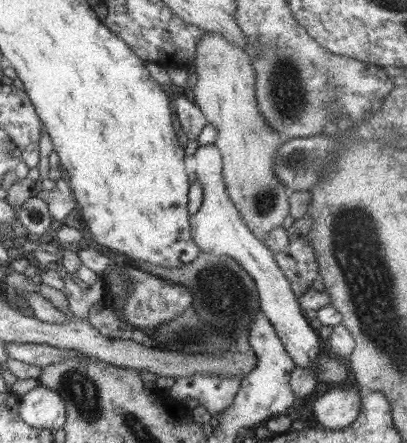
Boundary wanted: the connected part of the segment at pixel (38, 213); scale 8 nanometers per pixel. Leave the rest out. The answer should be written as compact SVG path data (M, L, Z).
M32 197L24 202L17 218L24 228L27 228L30 238L51 232L53 216L50 214L48 203L41 198Z

